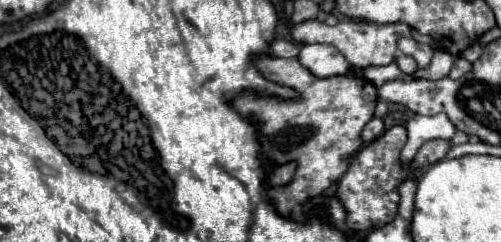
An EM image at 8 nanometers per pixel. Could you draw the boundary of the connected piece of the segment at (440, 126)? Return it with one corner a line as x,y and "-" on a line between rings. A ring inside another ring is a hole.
414,114
416,118
410,118
406,122
406,130
408,130
408,142
402,150
402,162
404,164
410,164
418,152
418,148
428,142
428,140
436,140
436,138
444,138
444,140
450,140
456,132
454,124
450,122
450,118
446,114
434,114
434,116
418,116

